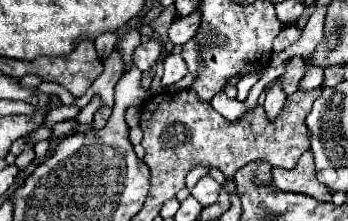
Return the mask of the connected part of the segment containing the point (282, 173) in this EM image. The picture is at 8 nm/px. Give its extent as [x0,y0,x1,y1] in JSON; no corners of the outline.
[272,151,332,201]

